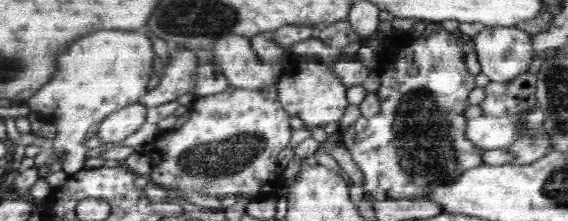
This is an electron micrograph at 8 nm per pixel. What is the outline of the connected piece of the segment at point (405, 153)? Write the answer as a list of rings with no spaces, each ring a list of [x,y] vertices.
[[[430,21],[418,38],[398,45],[396,52],[377,53],[381,83],[375,94],[380,100],[380,112],[372,118],[361,117],[336,137],[338,144],[352,154],[352,160],[362,171],[361,187],[364,193],[372,195],[373,200],[418,200],[424,198],[424,193],[420,192],[428,190],[430,184],[452,183],[466,170],[485,164],[485,150],[474,146],[465,134],[467,119],[464,114],[471,105],[468,98],[476,83],[475,76],[468,73],[466,67],[463,43],[464,39],[446,31],[441,22]]]

